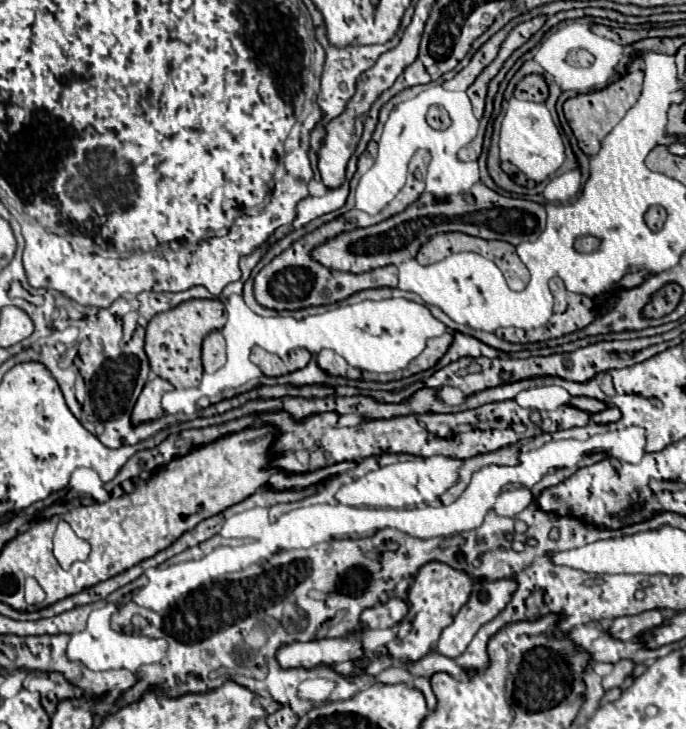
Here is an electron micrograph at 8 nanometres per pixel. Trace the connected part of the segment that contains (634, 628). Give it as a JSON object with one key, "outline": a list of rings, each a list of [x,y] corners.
{"outline":[[[644,611],[642,615],[632,615],[632,617],[618,617],[612,621],[612,625],[606,629],[608,635],[618,637],[620,641],[632,641],[638,635],[646,633],[652,627],[658,627],[664,621],[662,611]]]}

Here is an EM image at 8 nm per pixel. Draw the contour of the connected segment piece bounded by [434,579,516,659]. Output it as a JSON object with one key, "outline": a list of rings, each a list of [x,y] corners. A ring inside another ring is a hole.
{"outline":[[[512,579],[478,581],[478,583],[474,585],[472,593],[470,593],[468,603],[458,611],[458,615],[454,617],[454,621],[442,631],[438,643],[434,645],[434,651],[440,653],[440,655],[444,655],[444,657],[450,657],[450,659],[460,657],[460,655],[466,651],[466,647],[468,647],[468,643],[472,641],[472,637],[476,635],[476,631],[478,631],[484,623],[492,621],[492,619],[494,619],[494,617],[496,617],[506,605],[508,605],[510,595],[514,593],[514,589],[516,589],[516,583],[514,583]]]}

